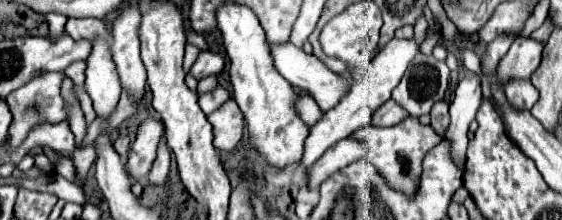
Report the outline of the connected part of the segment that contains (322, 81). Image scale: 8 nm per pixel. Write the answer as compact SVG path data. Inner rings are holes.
M272 43L270 53L276 71L295 88L308 89L322 111L334 107L342 95L348 93L336 73L326 69L314 55L306 55L302 49L292 47L292 43Z

